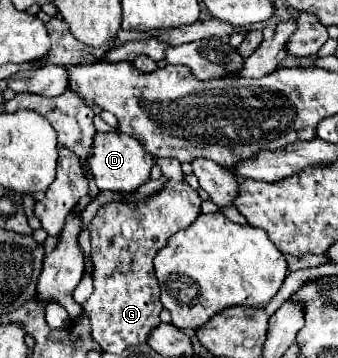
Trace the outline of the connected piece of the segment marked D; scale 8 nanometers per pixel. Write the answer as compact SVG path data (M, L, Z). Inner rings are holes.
M97 132L93 136L93 156L89 158L89 168L99 190L131 192L149 180L149 172L153 164L155 164L153 156L147 154L133 136L121 132Z

